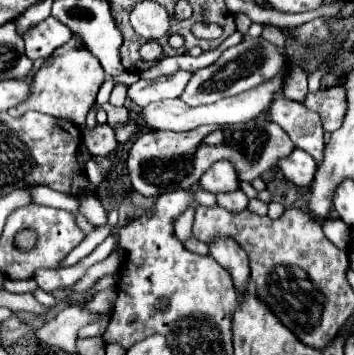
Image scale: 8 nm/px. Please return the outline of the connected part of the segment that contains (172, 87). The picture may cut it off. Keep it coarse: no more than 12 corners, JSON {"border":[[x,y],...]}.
{"border":[[178,70],[128,86],[136,106],[178,98],[194,72]]}

